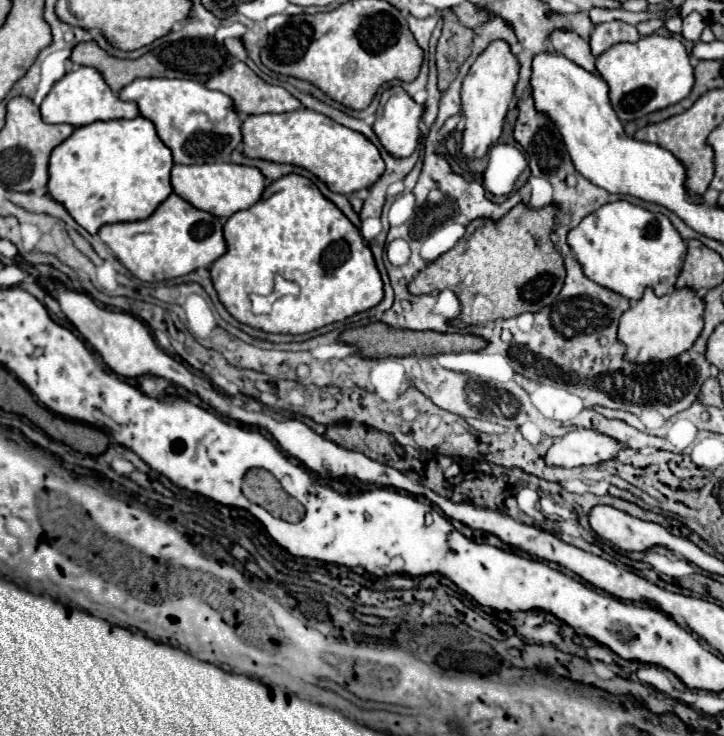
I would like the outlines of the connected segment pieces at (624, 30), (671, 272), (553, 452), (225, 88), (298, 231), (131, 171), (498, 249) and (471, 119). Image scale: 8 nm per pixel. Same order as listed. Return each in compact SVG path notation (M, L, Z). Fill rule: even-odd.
M610 21L610 23L600 23L594 27L592 37L590 37L590 49L592 55L598 57L602 55L610 45L630 41L636 43L640 39L640 33L634 25L628 25L624 21Z
M628 201L606 203L586 215L568 231L568 245L588 279L626 299L640 299L646 287L660 297L670 293L686 255L686 243L666 215L650 213Z
M574 429L548 447L544 463L550 467L596 465L612 459L618 451L622 451L618 441L592 429Z
M236 61L232 67L222 71L220 75L214 75L212 79L208 79L204 85L208 89L218 89L224 95L228 95L232 99L232 105L236 107L236 113L240 117L256 115L256 113L286 113L286 111L296 111L296 109L302 107L300 101L294 99L284 87L264 83L246 63L240 63L240 61Z
M284 175L266 187L262 199L250 209L234 213L224 223L226 253L210 265L210 279L218 293L218 299L228 309L228 313L250 327L262 329L266 333L308 333L320 329L334 321L344 321L350 315L362 313L378 305L384 297L382 279L376 269L374 257L360 237L360 231L344 217L344 213L330 203L318 187L302 175ZM280 273L292 279L300 287L294 307L272 311L270 315L254 315L250 311L250 293L268 295L272 291L272 275Z
M144 117L136 119L114 119L114 121L96 121L84 127L74 129L74 133L52 149L48 161L48 195L66 207L74 221L84 227L90 235L96 235L98 229L106 223L120 221L140 221L154 213L154 209L172 193L170 169L172 153L158 139L156 127Z
M524 203L510 209L500 221L474 219L464 237L434 263L426 265L408 285L412 295L450 289L460 299L460 313L450 319L452 327L482 327L496 319L508 319L522 313L536 313L552 303L564 283L566 269L556 253L550 233L556 207L528 209Z
M494 41L484 53L472 63L464 83L462 83L462 117L466 119L462 131L462 147L460 151L468 159L482 159L490 147L498 141L504 125L504 117L508 113L508 105L514 97L514 85L518 81L518 61L510 53L508 43Z

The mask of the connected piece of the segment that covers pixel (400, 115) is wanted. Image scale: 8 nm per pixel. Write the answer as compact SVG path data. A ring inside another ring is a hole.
M390 87L382 93L372 125L380 145L392 157L408 157L414 153L420 137L420 117L424 107L414 103L402 87Z

